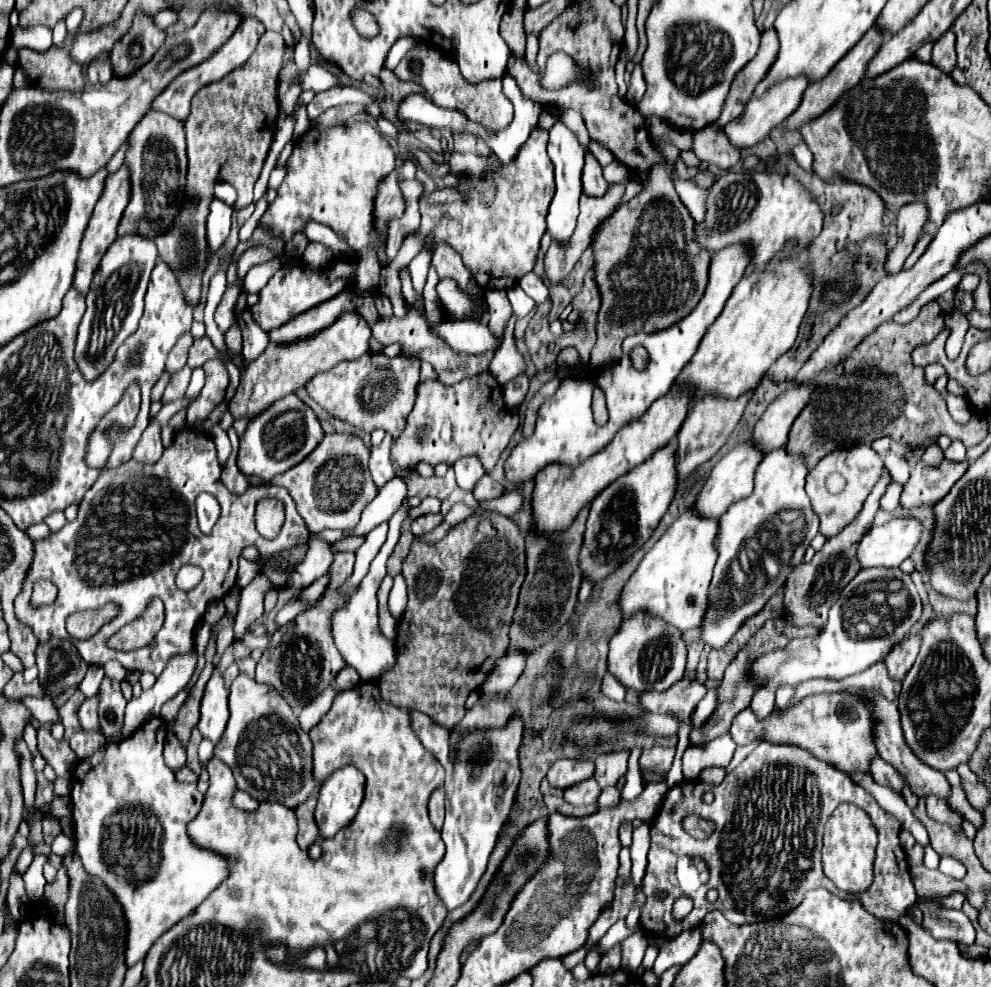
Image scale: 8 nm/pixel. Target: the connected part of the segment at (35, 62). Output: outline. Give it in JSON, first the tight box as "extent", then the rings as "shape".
{"extent":[18,36,84,92],"shape":[[[66,36],[64,48],[50,48],[46,52],[36,52],[30,48],[18,50],[18,64],[28,72],[32,84],[40,84],[48,90],[68,90],[80,92],[84,88],[82,66],[68,58],[68,46],[76,36]]]}

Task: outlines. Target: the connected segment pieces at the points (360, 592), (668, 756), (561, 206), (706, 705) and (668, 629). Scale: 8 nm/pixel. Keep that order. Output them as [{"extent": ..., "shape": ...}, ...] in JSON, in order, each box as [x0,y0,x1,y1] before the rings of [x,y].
[{"extent":[330,496,421,682],"shape":[[[410,496],[402,506],[400,510],[390,518],[390,530],[388,530],[388,540],[384,542],[384,546],[380,548],[378,556],[372,560],[370,564],[370,572],[364,576],[364,580],[360,582],[358,590],[350,596],[350,600],[334,610],[332,614],[332,620],[330,620],[330,628],[332,628],[332,638],[334,638],[334,644],[336,648],[340,650],[340,654],[344,656],[344,662],[352,668],[358,670],[360,678],[370,682],[370,680],[378,680],[382,670],[386,668],[392,668],[392,664],[396,662],[396,646],[392,640],[386,640],[380,630],[378,630],[378,608],[376,608],[376,592],[380,588],[380,582],[384,580],[386,576],[386,560],[390,558],[398,538],[400,538],[400,526],[404,522],[404,518],[408,516],[408,510],[418,506],[421,500],[418,496]]]},{"extent":[640,746,676,772],"shape":[[[672,746],[644,748],[644,752],[640,756],[640,770],[646,772],[648,768],[654,768],[658,772],[666,772],[672,766],[674,752],[676,752],[676,748],[672,748]]]},{"extent":[548,124,586,242],"shape":[[[554,124],[550,130],[550,140],[548,140],[548,156],[556,168],[556,194],[550,204],[548,212],[548,232],[556,242],[568,240],[576,228],[576,218],[578,218],[578,198],[582,194],[582,166],[584,166],[584,156],[586,148],[578,142],[576,134],[566,126],[566,124]]]},{"extent":[692,690,718,728],"shape":[[[708,690],[708,694],[700,700],[700,704],[696,706],[696,712],[692,714],[692,726],[698,728],[700,724],[704,724],[704,722],[710,718],[710,714],[714,712],[716,704],[718,704],[718,694],[716,694],[716,690]]]},{"extent":[608,612,686,692],"shape":[[[636,612],[630,618],[624,618],[618,632],[610,640],[610,654],[608,654],[608,670],[626,686],[636,692],[652,690],[656,688],[658,692],[668,690],[672,684],[682,680],[686,668],[686,642],[682,638],[682,630],[678,630],[672,624],[666,624],[658,616],[650,616],[650,612]]]}]

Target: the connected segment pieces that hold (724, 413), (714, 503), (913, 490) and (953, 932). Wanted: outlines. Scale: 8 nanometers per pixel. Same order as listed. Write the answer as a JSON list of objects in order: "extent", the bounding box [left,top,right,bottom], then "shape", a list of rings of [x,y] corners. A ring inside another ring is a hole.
[{"extent":[678,390,754,480],"shape":[[[750,390],[744,396],[738,396],[734,400],[712,396],[712,394],[706,394],[704,398],[696,400],[696,404],[692,406],[692,412],[688,414],[686,422],[682,424],[682,428],[678,432],[678,478],[680,480],[684,480],[700,464],[708,462],[724,446],[724,442],[736,428],[748,400],[752,398],[752,392],[754,390]]]},{"extent":[694,440,762,518],"shape":[[[748,440],[748,442],[744,442],[744,444],[736,446],[736,448],[732,448],[732,450],[712,468],[712,472],[710,472],[710,476],[708,476],[708,480],[706,480],[700,496],[696,498],[696,504],[694,504],[694,506],[696,506],[700,512],[704,512],[704,516],[708,516],[708,518],[718,518],[718,516],[722,516],[722,514],[728,510],[730,504],[734,504],[736,500],[740,500],[740,498],[744,498],[744,496],[748,496],[748,494],[752,492],[754,472],[756,472],[756,468],[758,468],[760,462],[762,462],[762,454],[760,454],[758,448],[754,448],[752,440]]]},{"extent":[900,460,966,508],"shape":[[[922,460],[916,462],[910,472],[910,480],[902,490],[900,504],[906,508],[916,508],[920,504],[934,504],[944,498],[944,494],[954,486],[954,482],[966,472],[964,462],[942,460],[940,466],[928,466]]]},{"extent":[916,904,974,946],"shape":[[[916,904],[916,922],[932,930],[936,940],[964,942],[966,946],[974,944],[974,926],[962,910],[938,908],[936,904]]]}]

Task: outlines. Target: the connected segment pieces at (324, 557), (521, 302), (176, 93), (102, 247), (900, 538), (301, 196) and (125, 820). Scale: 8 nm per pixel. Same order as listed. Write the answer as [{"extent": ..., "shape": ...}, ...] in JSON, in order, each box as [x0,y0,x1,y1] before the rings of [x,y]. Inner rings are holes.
[{"extent":[288,538,334,588],"shape":[[[310,538],[308,552],[306,552],[300,568],[296,568],[296,576],[292,576],[292,580],[288,584],[294,588],[308,588],[314,580],[318,580],[320,576],[324,576],[328,572],[332,560],[334,560],[332,544],[328,544],[322,538]]]},{"extent":[506,286,536,318],"shape":[[[512,286],[510,290],[506,290],[506,294],[508,294],[510,306],[512,306],[512,310],[514,310],[514,314],[516,314],[518,318],[522,318],[522,316],[530,314],[530,312],[532,312],[532,308],[536,306],[536,304],[534,304],[534,300],[532,300],[530,296],[526,296],[526,294],[524,294],[524,290],[522,290],[520,286]]]},{"extent":[150,16,265,120],"shape":[[[250,16],[250,18],[244,18],[244,20],[240,22],[240,26],[236,28],[236,32],[232,34],[232,38],[230,38],[222,48],[218,48],[218,50],[216,50],[208,60],[204,60],[202,64],[192,66],[192,68],[188,68],[186,72],[182,72],[178,78],[174,78],[174,80],[164,88],[164,92],[160,92],[160,96],[154,98],[150,109],[166,112],[168,116],[174,116],[176,120],[186,120],[186,118],[188,118],[188,112],[190,112],[190,100],[192,100],[192,96],[194,96],[202,86],[212,84],[212,82],[216,82],[216,80],[222,80],[222,78],[224,78],[226,74],[230,74],[232,70],[240,68],[240,66],[250,58],[250,54],[256,50],[256,44],[258,44],[260,36],[262,36],[265,31],[264,24],[262,24],[260,20],[256,20],[256,18],[252,18],[252,16]]]},{"extent":[74,164,130,294],"shape":[[[122,164],[114,174],[108,176],[106,180],[106,186],[104,186],[104,192],[94,208],[94,214],[92,214],[92,220],[86,228],[86,234],[84,234],[84,240],[82,240],[82,246],[80,246],[80,256],[78,256],[78,268],[76,268],[76,280],[74,280],[74,288],[80,290],[80,294],[86,294],[88,288],[90,288],[90,282],[92,282],[92,276],[104,256],[104,252],[108,250],[108,246],[116,240],[116,228],[118,228],[118,222],[122,218],[122,212],[124,208],[128,206],[130,202],[130,170],[126,164]]]},{"extent":[858,516,920,568],"shape":[[[908,516],[892,518],[882,526],[874,526],[858,548],[862,568],[898,568],[906,558],[910,558],[920,540],[920,532],[920,520]]]},{"extent":[260,122,394,252],"shape":[[[368,122],[336,126],[324,132],[310,128],[294,146],[288,158],[288,174],[278,188],[274,204],[266,210],[260,224],[270,226],[272,234],[285,244],[308,220],[342,232],[350,248],[359,252],[374,240],[374,198],[378,184],[394,170],[394,148]]]},{"extent":[70,718,230,966],"shape":[[[152,718],[126,740],[104,744],[92,756],[78,760],[72,774],[70,798],[76,848],[86,872],[102,878],[104,884],[112,888],[112,894],[124,908],[124,916],[128,916],[128,966],[142,960],[164,932],[200,906],[230,874],[230,860],[224,854],[192,844],[186,826],[198,816],[204,796],[198,792],[196,784],[184,784],[174,778],[162,758],[164,742],[166,724],[162,718]]]}]

